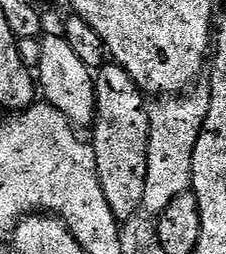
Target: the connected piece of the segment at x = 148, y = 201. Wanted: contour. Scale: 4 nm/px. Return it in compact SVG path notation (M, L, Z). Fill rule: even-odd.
M201 84L190 89L180 100L158 102L161 103L157 107L154 105L149 111L147 188L143 192L144 209L153 216L160 216L167 208L167 204L171 204L175 196L179 196L179 192L192 187L195 140L199 140L203 120L207 120L209 87Z

